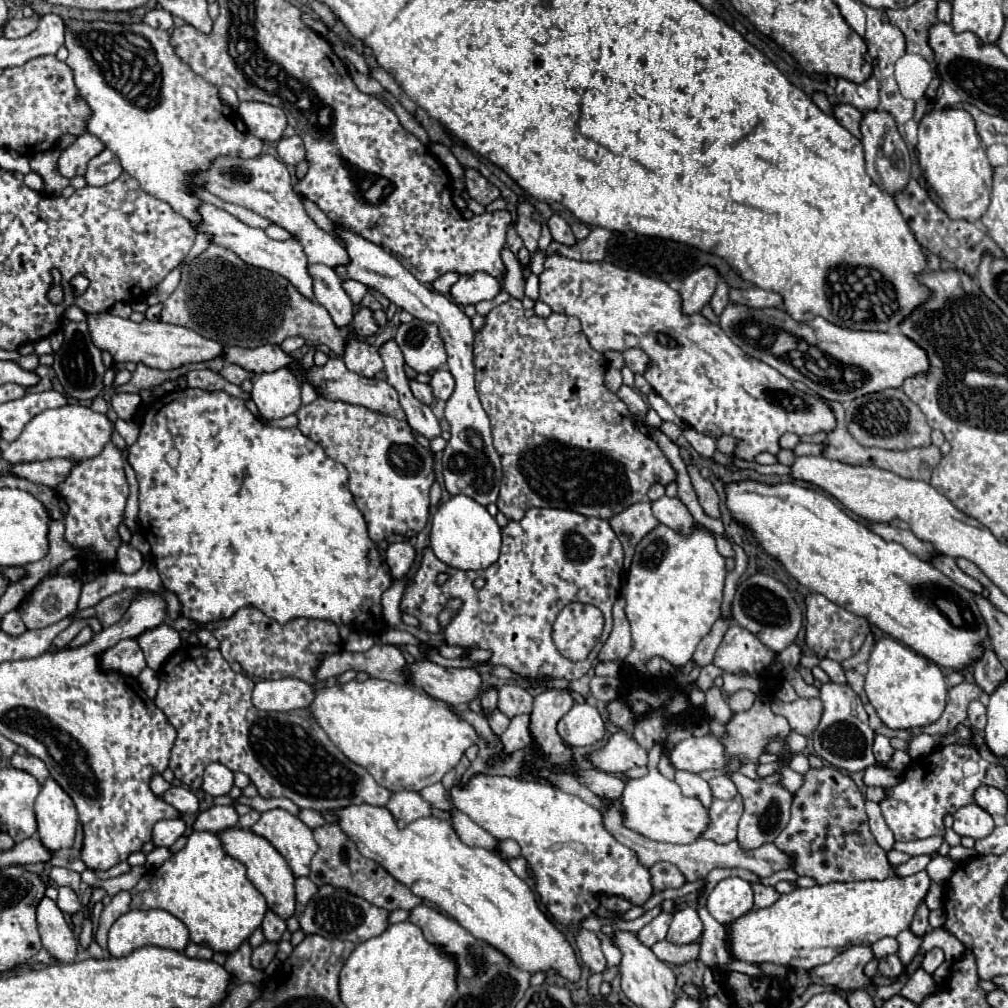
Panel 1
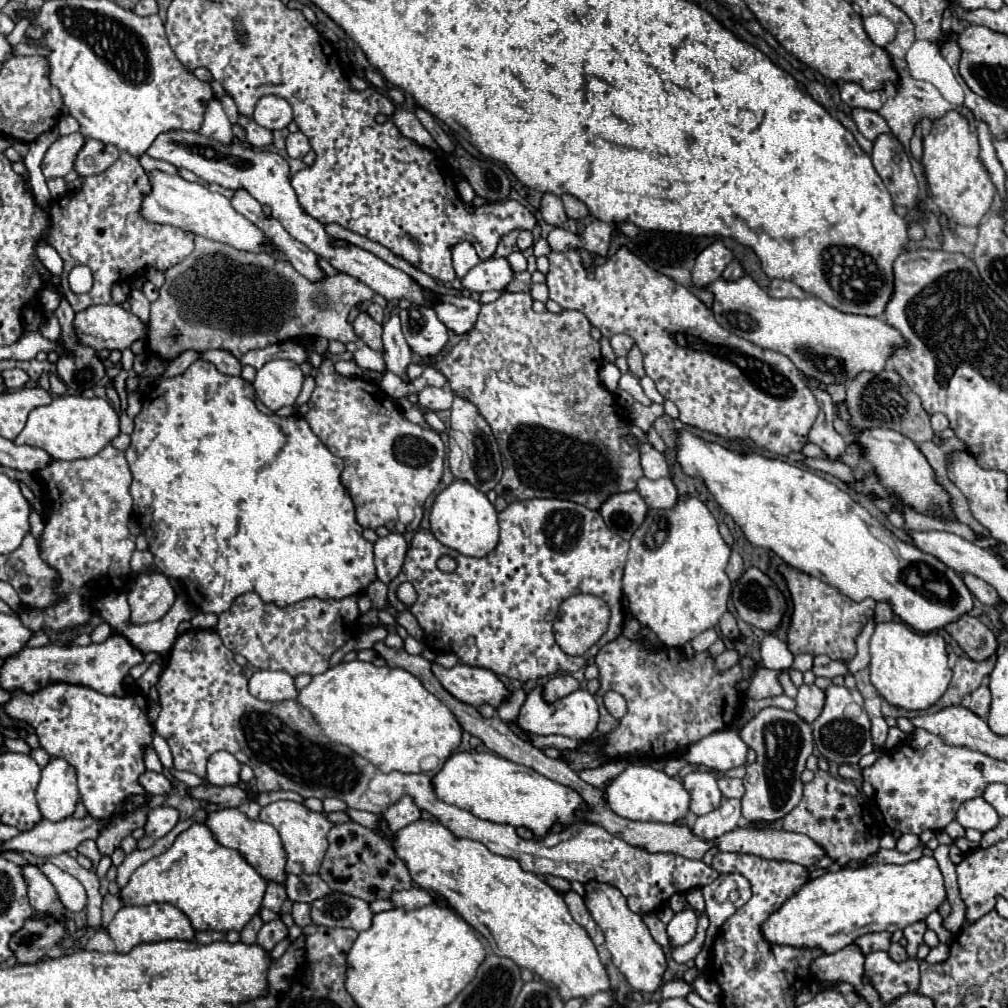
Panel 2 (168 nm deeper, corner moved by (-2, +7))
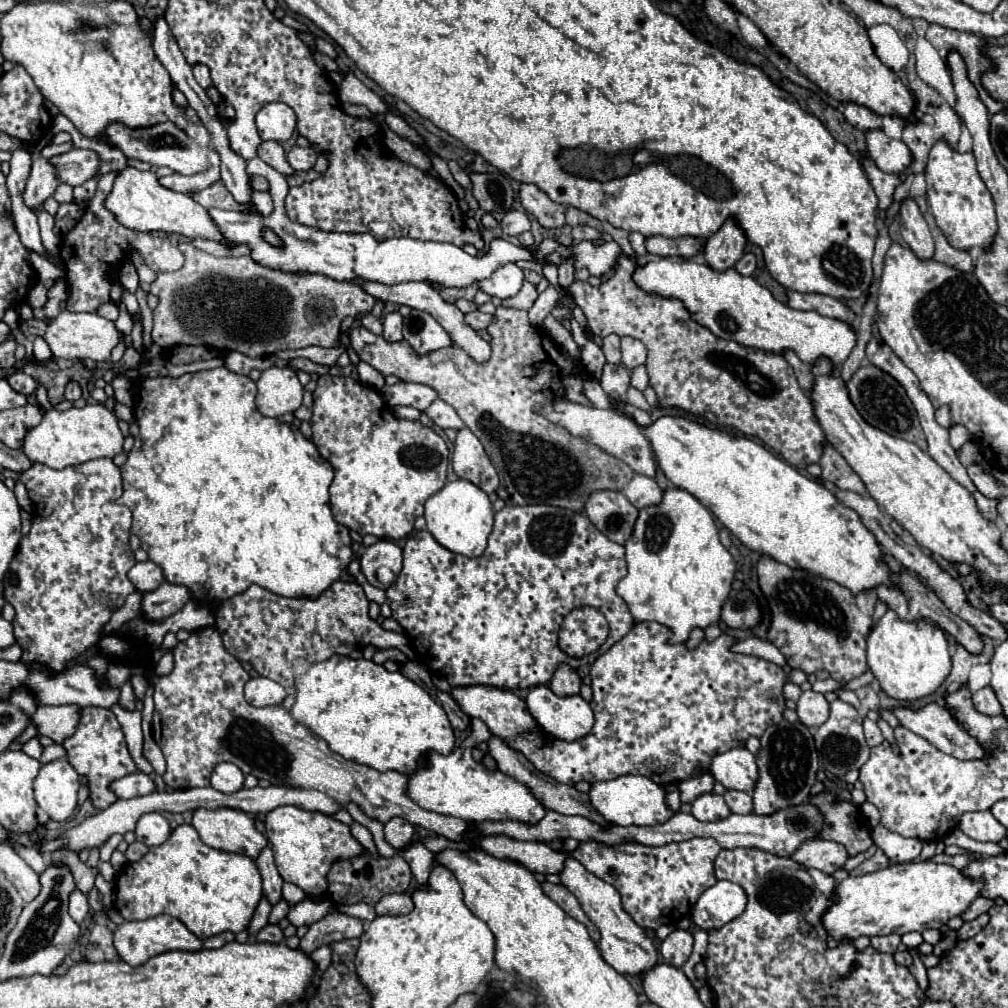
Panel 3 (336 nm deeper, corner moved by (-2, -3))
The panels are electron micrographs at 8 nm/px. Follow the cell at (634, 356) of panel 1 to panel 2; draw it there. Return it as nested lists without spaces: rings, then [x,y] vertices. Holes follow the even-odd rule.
[[[615,334],[609,342],[611,342],[611,348],[613,348],[615,356],[627,356],[627,352],[633,346],[633,340],[627,334]]]

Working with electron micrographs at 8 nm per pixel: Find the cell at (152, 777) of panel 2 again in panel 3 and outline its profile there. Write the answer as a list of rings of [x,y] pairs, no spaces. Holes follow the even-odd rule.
[[[135,772],[129,774],[117,782],[111,784],[111,790],[119,796],[119,798],[135,798],[135,796],[147,796],[151,792],[155,792],[155,782],[151,776]]]

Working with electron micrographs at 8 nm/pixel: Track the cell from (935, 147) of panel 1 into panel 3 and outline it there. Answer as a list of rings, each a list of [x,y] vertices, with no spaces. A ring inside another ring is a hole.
[[[945,140],[935,142],[935,146],[929,152],[925,180],[927,180],[927,202],[937,220],[937,226],[947,236],[949,244],[959,250],[969,250],[973,246],[987,248],[997,232],[995,206],[991,192],[983,184],[975,168],[973,154],[971,152],[961,154],[953,150]]]

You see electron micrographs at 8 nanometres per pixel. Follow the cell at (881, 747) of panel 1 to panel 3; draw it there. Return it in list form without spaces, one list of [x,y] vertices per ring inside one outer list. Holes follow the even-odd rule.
[[[869,718],[863,720],[863,728],[865,728],[865,738],[867,738],[867,744],[873,748],[873,746],[879,746],[883,742],[883,736],[881,736],[881,730],[875,722],[871,722]]]

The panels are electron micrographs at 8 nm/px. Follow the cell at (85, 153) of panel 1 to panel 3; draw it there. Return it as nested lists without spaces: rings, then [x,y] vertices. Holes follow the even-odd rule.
[[[35,156],[33,168],[27,180],[27,188],[23,192],[23,202],[29,208],[39,208],[49,196],[53,196],[57,186],[59,186],[59,178],[57,178],[55,166],[43,156]]]

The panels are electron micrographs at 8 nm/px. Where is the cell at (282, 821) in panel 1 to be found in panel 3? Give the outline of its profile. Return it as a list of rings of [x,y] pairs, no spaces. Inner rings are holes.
[[[279,806],[265,816],[265,834],[275,852],[275,864],[285,882],[297,884],[307,894],[327,892],[327,872],[337,858],[353,858],[363,846],[351,836],[349,826],[321,812],[301,810],[297,806]]]

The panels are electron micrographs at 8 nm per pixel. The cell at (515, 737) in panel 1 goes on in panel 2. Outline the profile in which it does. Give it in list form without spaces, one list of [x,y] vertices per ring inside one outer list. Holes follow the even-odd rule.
[[[535,686],[533,690],[527,692],[525,704],[521,706],[521,714],[517,718],[517,724],[521,730],[527,730],[531,734],[561,734],[573,740],[585,740],[593,734],[593,730],[597,728],[599,722],[599,712],[597,712],[597,702],[593,698],[593,694],[589,694],[587,690],[575,690],[569,696],[563,696],[561,700],[555,702],[547,702],[543,698],[543,688]]]

